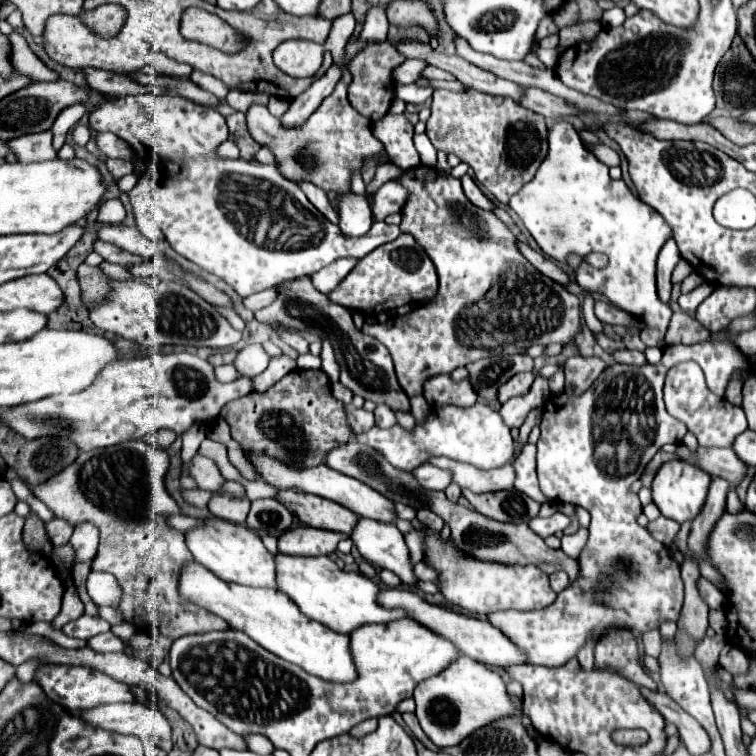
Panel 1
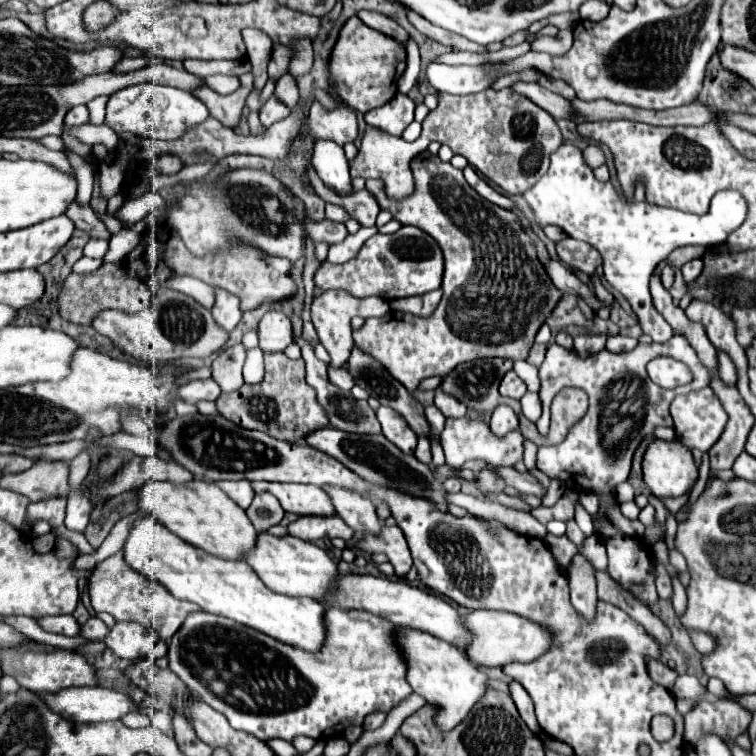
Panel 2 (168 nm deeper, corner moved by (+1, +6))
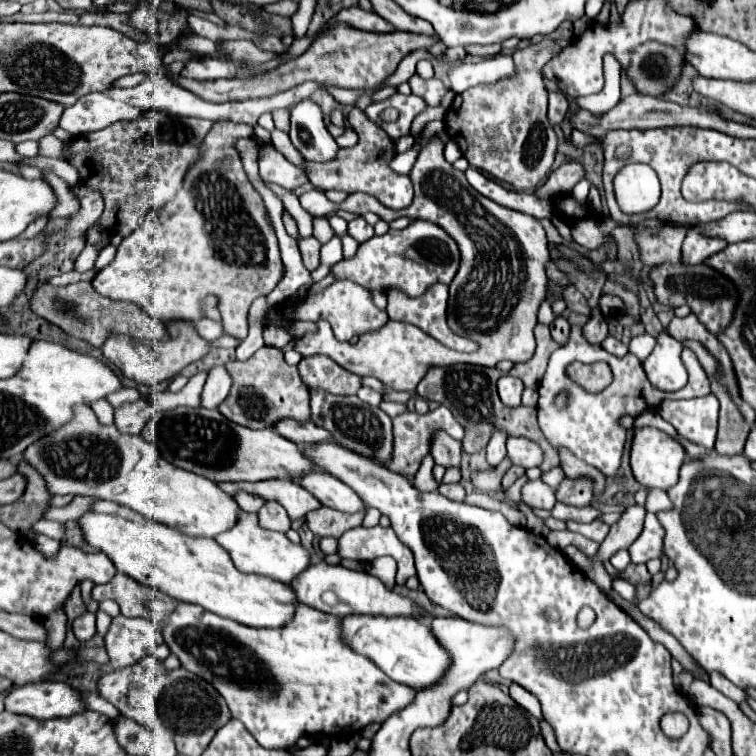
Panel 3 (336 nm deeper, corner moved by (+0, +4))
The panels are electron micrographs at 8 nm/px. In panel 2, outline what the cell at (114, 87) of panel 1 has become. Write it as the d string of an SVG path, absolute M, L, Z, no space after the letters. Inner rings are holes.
M146 56L124 58L124 60L120 60L120 62L112 68L112 72L116 72L116 74L128 74L128 72L136 72L136 70L144 68L146 64L148 64L148 58L146 58Z

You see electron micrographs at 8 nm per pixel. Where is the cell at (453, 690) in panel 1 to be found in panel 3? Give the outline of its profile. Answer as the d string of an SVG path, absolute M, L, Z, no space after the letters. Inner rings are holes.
M347 614L341 618L343 642L355 652L377 664L389 678L411 686L415 690L431 686L443 676L449 666L447 652L439 646L431 628L417 618L407 616L369 616L369 614Z

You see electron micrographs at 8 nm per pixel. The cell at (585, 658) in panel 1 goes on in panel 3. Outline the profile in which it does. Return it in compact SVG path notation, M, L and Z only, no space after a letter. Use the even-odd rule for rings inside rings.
M629 506L619 522L615 522L607 534L607 538L603 540L601 548L599 548L599 554L593 558L593 560L609 560L611 554L615 554L617 550L621 548L629 548L641 534L643 530L643 518L645 518L645 508L643 506Z

